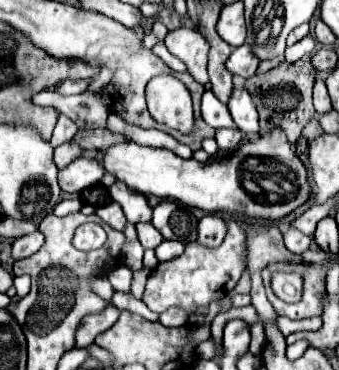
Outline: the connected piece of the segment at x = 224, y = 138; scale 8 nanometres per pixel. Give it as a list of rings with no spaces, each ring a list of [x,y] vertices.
[[[238,128],[216,130],[216,142],[218,142],[220,150],[236,150],[242,140],[244,140],[244,134]]]

